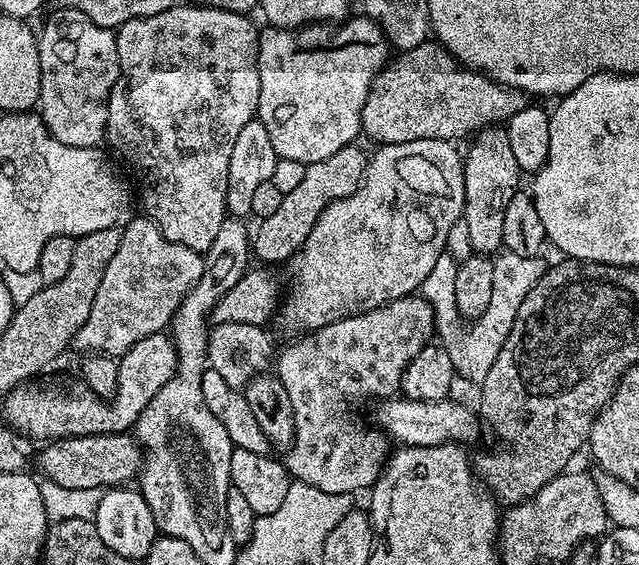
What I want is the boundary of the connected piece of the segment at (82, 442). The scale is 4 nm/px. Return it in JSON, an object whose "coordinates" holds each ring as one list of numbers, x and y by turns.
{"coordinates":[[106,433,105,435,85,435,84,437,64,437,61,441,52,441,39,457,39,469,46,480,61,487,78,489,103,489,104,487,123,487,136,480,143,463,143,450,134,436,127,433]]}

